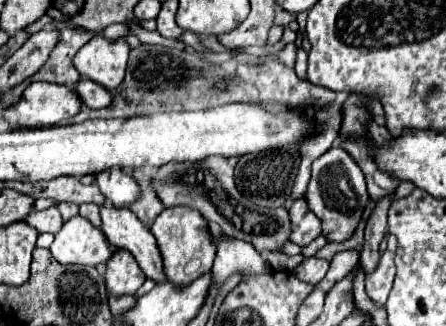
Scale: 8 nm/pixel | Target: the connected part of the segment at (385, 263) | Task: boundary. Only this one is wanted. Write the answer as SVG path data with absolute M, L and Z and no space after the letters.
M388 234L388 248L382 254L378 268L372 274L366 276L366 294L378 306L384 306L384 302L386 302L390 290L392 290L392 282L394 282L394 276L396 276L396 266L394 266L396 246L398 246L396 238L392 234Z

